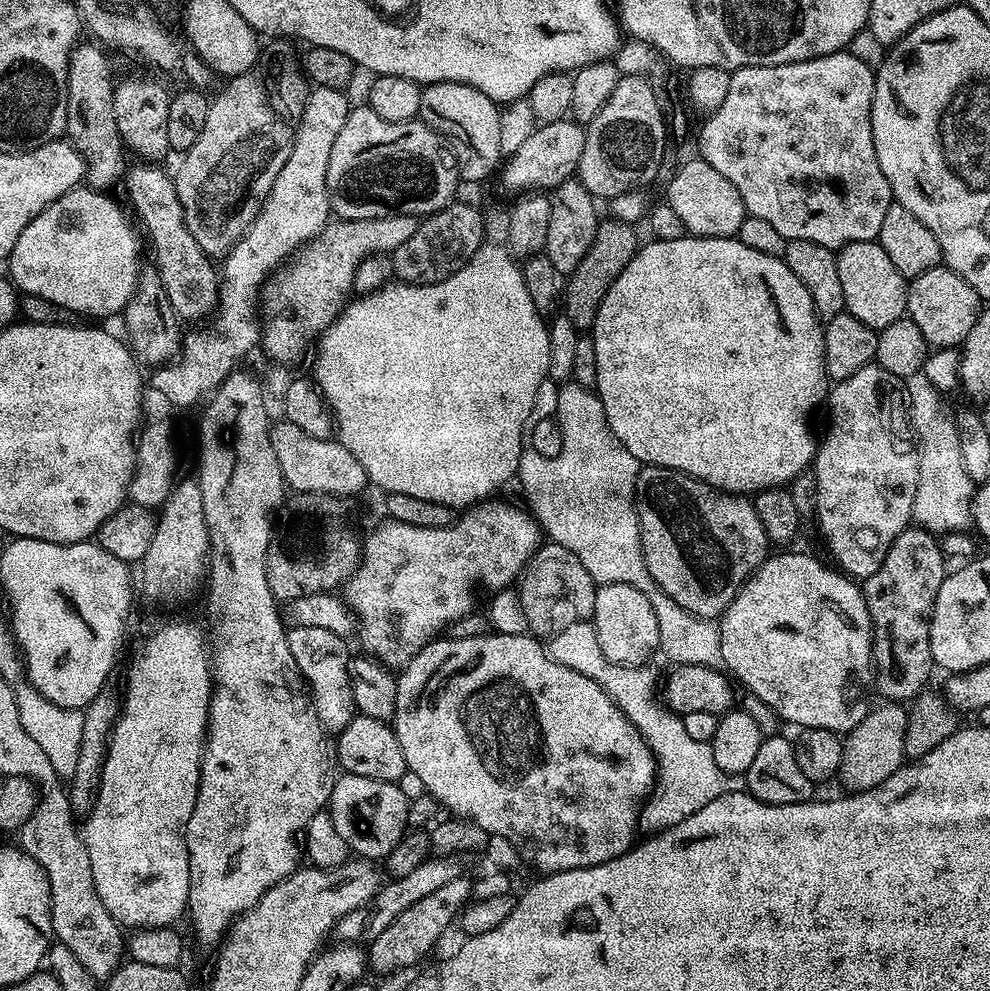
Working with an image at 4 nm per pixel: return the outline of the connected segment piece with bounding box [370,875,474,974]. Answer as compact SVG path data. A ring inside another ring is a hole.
M467 875L454 878L454 882L446 882L446 886L438 886L434 894L426 894L422 902L414 902L414 906L402 910L402 914L398 914L398 918L394 918L394 922L390 922L390 926L386 926L386 930L382 930L382 934L378 934L378 938L371 941L371 971L387 974L395 972L397 968L419 965L419 960L439 942L440 935L451 924L453 927L462 909L473 899L474 884L471 879L469 881L468 879Z

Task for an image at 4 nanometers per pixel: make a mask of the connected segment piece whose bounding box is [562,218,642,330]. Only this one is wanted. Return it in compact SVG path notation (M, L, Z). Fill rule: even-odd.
M615 218L601 219L600 225L596 228L594 242L590 242L590 250L586 250L586 258L578 262L578 266L567 277L562 297L562 312L570 318L570 322L576 325L577 329L591 329L596 321L598 306L602 298L606 298L606 290L614 286L614 278L626 270L630 258L634 258L636 249L641 247L642 240L636 237L637 229Z

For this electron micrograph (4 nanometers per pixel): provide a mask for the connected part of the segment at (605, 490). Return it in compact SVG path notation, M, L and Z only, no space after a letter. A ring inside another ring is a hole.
M564 382L557 388L560 389L556 392L556 413L554 413L554 419L562 430L562 454L558 454L558 458L554 458L553 460L542 458L542 454L531 450L524 450L521 454L518 481L520 480L520 488L524 491L524 496L528 499L529 506L532 507L530 509L531 515L538 521L541 529L546 533L547 539L551 543L561 544L567 550L573 551L578 556L579 561L582 562L582 565L586 566L586 569L589 570L597 585L625 583L627 586L634 587L635 590L640 590L650 600L654 614L657 615L658 630L660 631L659 651L662 654L664 652L666 659L673 660L671 662L673 665L679 666L685 664L686 666L706 666L707 668L723 669L724 659L722 658L722 638L720 637L719 623L682 610L682 606L678 606L678 602L674 602L674 598L667 596L658 586L658 582L654 582L654 578L650 578L650 570L646 570L646 562L644 561L642 546L640 544L640 523L636 517L636 479L642 467L640 461L634 458L634 454L630 454L630 450L626 450L626 446L622 446L622 442L618 442L618 438L610 430L610 426L606 422L606 410L602 410L602 402L591 387L575 382Z

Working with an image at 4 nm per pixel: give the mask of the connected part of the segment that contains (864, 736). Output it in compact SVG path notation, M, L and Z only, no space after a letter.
M880 702L871 712L843 737L844 749L840 763L839 779L844 779L845 789L865 792L877 788L890 774L894 774L906 763L904 755L908 708L900 702Z

